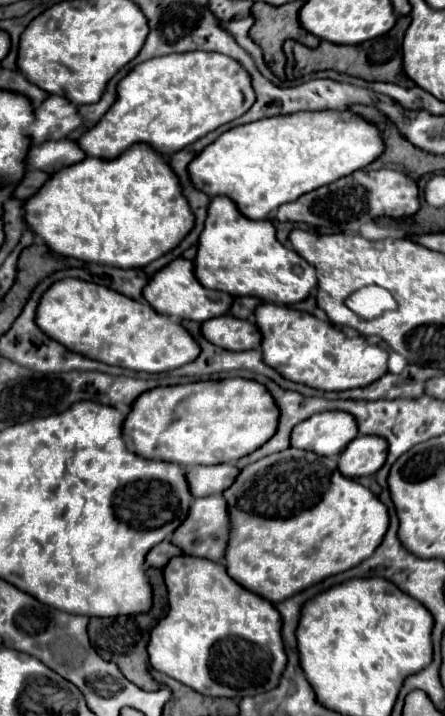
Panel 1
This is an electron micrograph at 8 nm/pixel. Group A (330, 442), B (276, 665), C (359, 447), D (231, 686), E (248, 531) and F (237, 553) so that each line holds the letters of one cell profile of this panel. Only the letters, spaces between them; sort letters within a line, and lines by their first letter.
A
B D
C
E F

